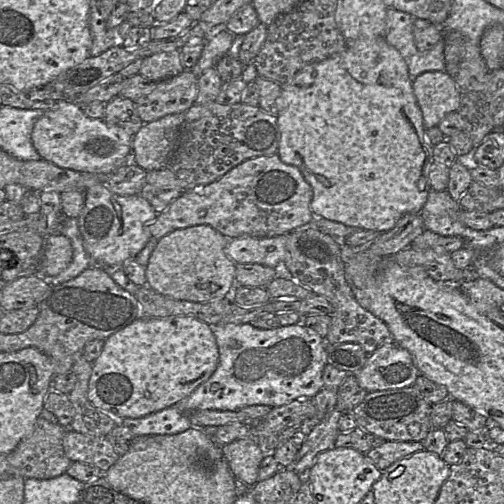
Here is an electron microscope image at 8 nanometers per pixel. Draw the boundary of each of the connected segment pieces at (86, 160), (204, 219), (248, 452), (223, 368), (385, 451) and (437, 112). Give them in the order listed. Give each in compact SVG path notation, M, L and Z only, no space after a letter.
M60 101L35 122L31 140L42 159L74 171L112 174L132 153L132 138L122 127L85 115L83 107Z
M277 153L258 156L243 161L212 183L184 191L163 212L157 214L149 229L151 237L156 239L176 229L201 224L210 225L229 240L242 236L284 235L313 220L315 215L310 207L312 197L312 188L297 167L283 163Z
M247 439L231 442L222 446L222 452L235 479L243 481L248 487L258 482L258 471L264 454L254 441Z
M301 322L298 324L293 324L293 325L289 325L289 326L280 326L278 328L275 329L260 329L260 328L256 328L254 326L252 326L250 323L245 323L245 324L226 324L226 325L222 325L222 324L217 324L215 326L213 326L213 333L214 336L216 338L216 342L218 345L218 350L219 350L219 364L217 369L215 370L215 372L212 374L212 376L203 384L201 384L191 395L189 395L188 397L186 397L185 399L181 400L180 402L176 403L175 405L166 408L164 410L149 414L147 416L141 417L141 418L124 418L124 421L122 421L121 424L116 424L117 425L123 425L128 427L132 433L134 434L134 436L143 436L143 435L175 435L175 434L179 434L179 433L183 433L189 429L196 429L198 426L193 426L193 424L191 423L189 417L190 417L190 413L195 411L195 410L217 410L217 411L239 411L245 407L249 407L249 406L254 406L254 405L266 405L269 406L271 408L275 408L275 407L280 407L286 404L291 403L293 400L297 400L297 399L313 399L317 393L322 390L324 388L324 384L323 384L323 370L327 364L327 359L326 359L326 350L325 350L325 339L323 339L318 333L316 333L314 330L304 326Z
M385 441L368 451L366 456L380 471L384 471L396 461L422 450L424 450L422 442Z
M427 71L418 75L412 82L413 93L422 112L424 128L437 126L449 113L458 110L461 92L454 80L445 71Z

